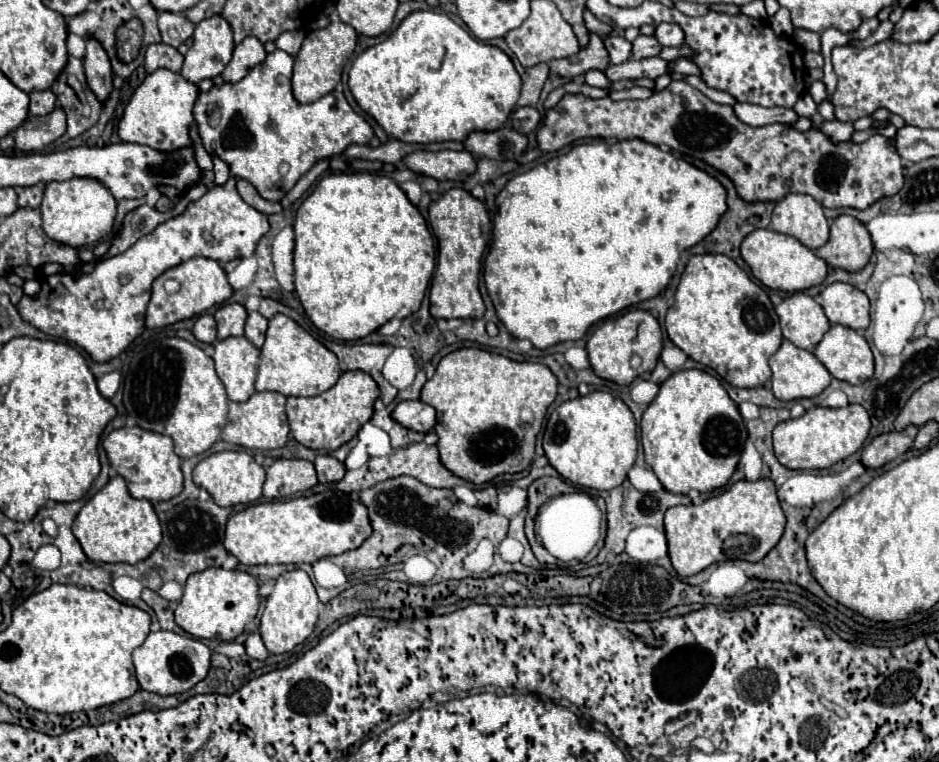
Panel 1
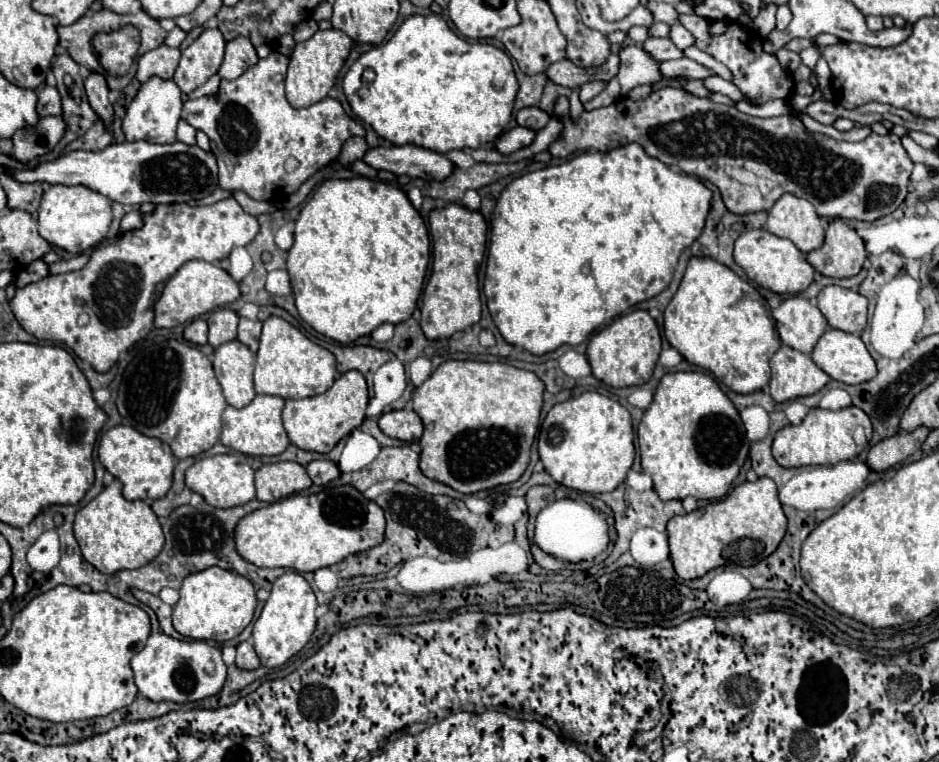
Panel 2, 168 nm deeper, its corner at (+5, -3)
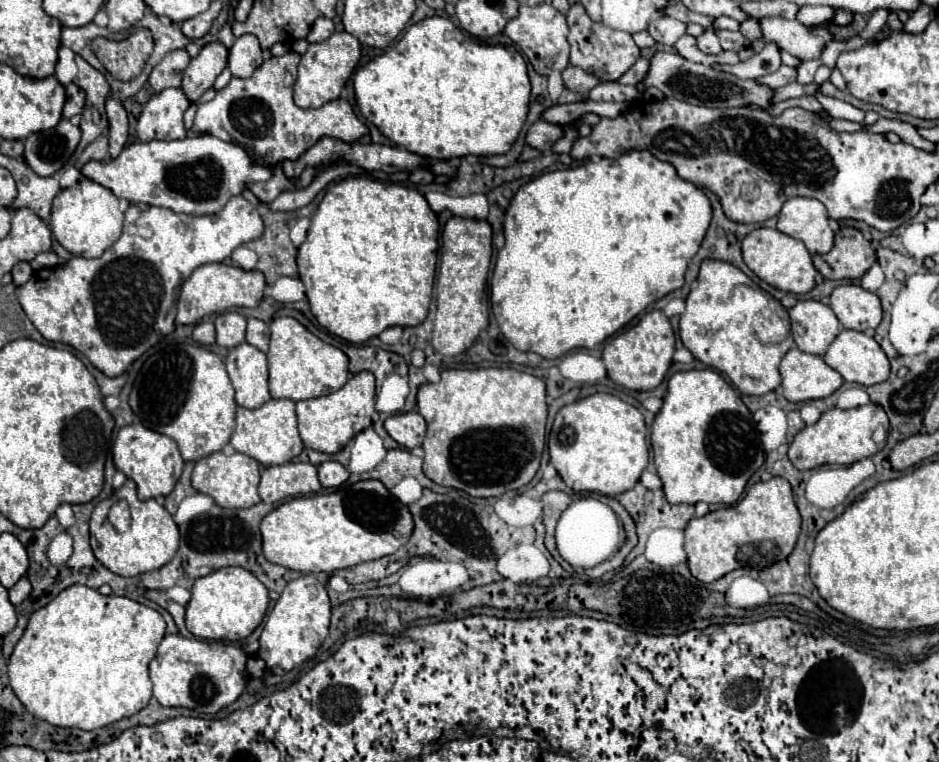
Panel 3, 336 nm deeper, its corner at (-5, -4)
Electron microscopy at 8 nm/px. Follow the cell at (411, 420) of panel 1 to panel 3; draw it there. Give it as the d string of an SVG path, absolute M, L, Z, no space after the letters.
M418 412L390 416L386 418L384 428L404 448L422 446L422 440L426 436L426 420Z

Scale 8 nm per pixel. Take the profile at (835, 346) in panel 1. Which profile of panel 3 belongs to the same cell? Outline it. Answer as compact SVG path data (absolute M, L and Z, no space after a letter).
M846 328L830 344L824 362L842 374L846 382L860 386L884 382L890 374L890 362L878 342L864 332Z

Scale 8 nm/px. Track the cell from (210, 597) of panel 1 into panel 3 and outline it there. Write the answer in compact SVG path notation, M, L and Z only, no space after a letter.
M230 566L202 576L192 586L192 598L186 606L186 628L202 640L244 640L260 624L268 608L266 586L248 570Z

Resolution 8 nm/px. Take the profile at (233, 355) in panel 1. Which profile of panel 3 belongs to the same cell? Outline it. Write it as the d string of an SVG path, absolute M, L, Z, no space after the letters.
M248 342L238 344L226 356L228 376L236 390L236 402L244 408L258 408L270 400L266 354Z

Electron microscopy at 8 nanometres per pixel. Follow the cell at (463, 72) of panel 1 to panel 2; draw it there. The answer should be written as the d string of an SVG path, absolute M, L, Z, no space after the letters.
M434 13L408 17L390 41L358 57L348 69L342 87L352 113L372 125L382 139L388 139L394 145L418 145L436 153L466 147L478 149L486 143L494 143L512 117L518 93L512 61L502 49L490 43L464 41Z

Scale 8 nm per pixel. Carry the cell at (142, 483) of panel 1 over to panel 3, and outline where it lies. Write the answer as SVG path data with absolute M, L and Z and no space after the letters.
M130 424L120 428L112 448L112 456L116 468L136 482L140 500L168 496L174 490L174 484L178 482L178 476L182 474L184 468L184 460L178 452L178 444L164 434L144 428L142 424Z

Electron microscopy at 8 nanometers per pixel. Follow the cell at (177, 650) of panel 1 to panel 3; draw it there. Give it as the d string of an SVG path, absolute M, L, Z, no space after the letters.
M166 634L158 646L158 654L150 662L150 680L154 684L152 694L162 706L182 706L182 708L196 710L200 714L213 716L224 706L232 704L242 694L246 680L248 680L246 654L240 648L230 646L230 644L206 642L206 640L198 640L198 638L184 638L180 634Z

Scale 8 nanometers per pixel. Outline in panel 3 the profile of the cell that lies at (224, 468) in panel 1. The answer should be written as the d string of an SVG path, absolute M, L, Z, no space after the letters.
M216 452L208 458L200 458L192 472L192 486L202 494L212 496L214 502L222 508L250 508L262 502L258 496L258 484L260 484L258 462L240 452L234 452L232 456Z

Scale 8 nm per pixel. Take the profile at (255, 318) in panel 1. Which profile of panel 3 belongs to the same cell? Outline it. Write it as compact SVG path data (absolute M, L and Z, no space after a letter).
M248 318L248 328L246 328L246 342L256 346L262 352L268 352L268 338L270 338L270 328L266 322L258 318Z

